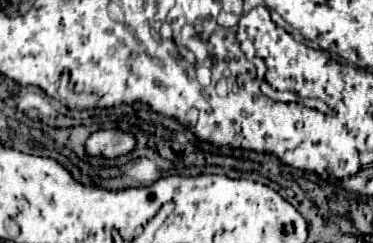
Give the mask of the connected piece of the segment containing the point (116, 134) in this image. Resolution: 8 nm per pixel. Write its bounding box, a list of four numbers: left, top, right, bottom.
[86,129,136,157]

